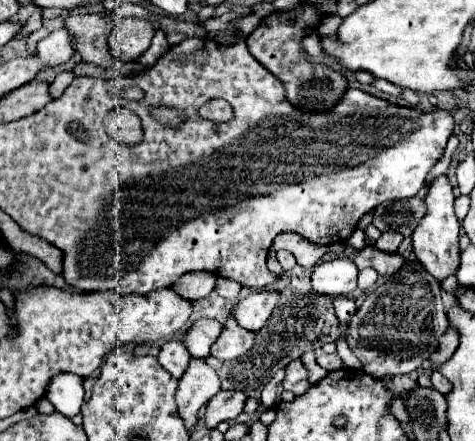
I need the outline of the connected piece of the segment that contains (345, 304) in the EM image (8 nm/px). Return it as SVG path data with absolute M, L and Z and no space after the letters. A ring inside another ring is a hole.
M336 296L336 298L334 298L334 308L336 308L336 312L338 312L338 318L340 318L340 324L342 324L342 332L344 332L350 316L354 316L354 312L356 312L354 298Z

